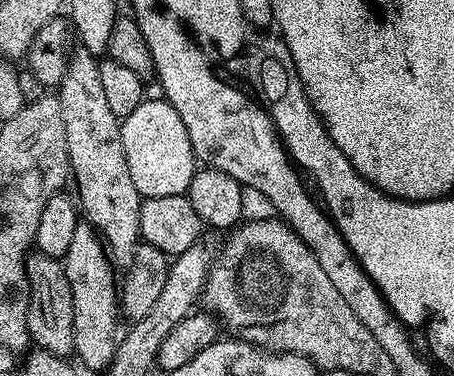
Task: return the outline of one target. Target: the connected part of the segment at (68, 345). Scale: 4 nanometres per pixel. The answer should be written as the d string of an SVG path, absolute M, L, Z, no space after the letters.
M37 251L31 252L26 259L26 274L30 284L28 303L28 331L31 342L37 348L48 351L57 357L69 358L74 351L74 332L72 319L72 287L68 287L66 266L57 257L49 257Z

